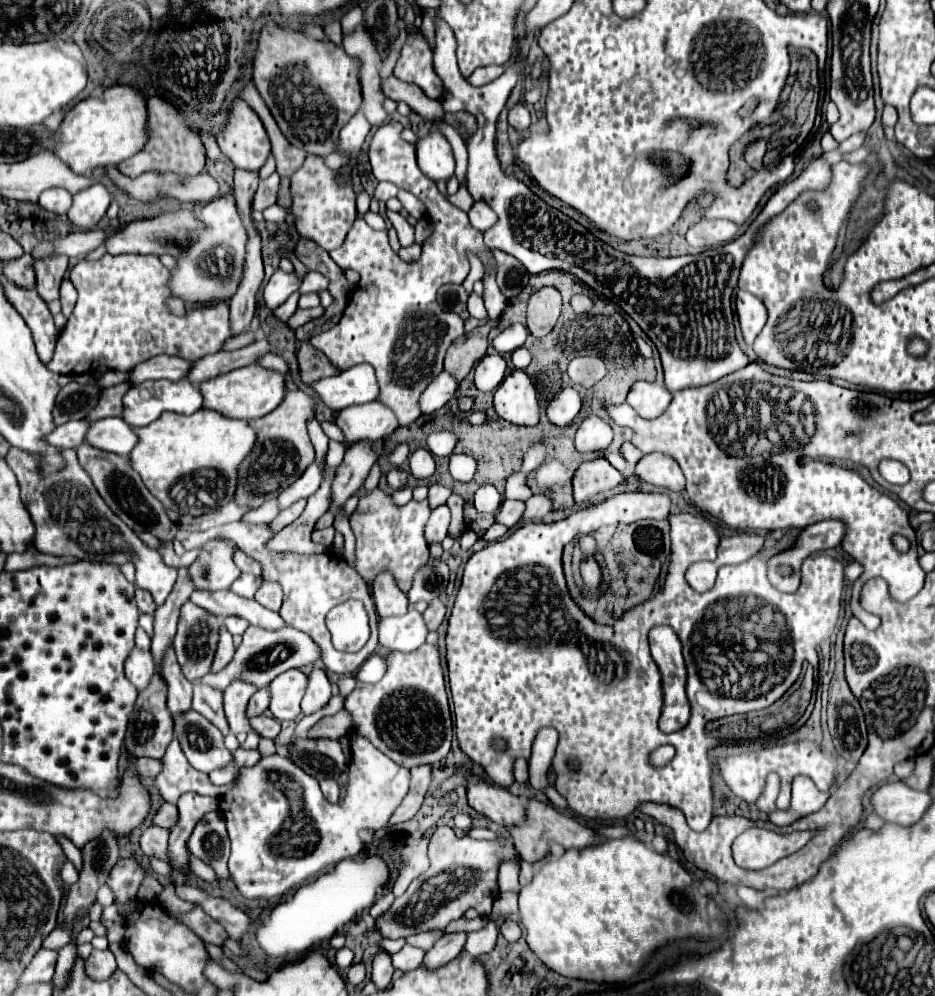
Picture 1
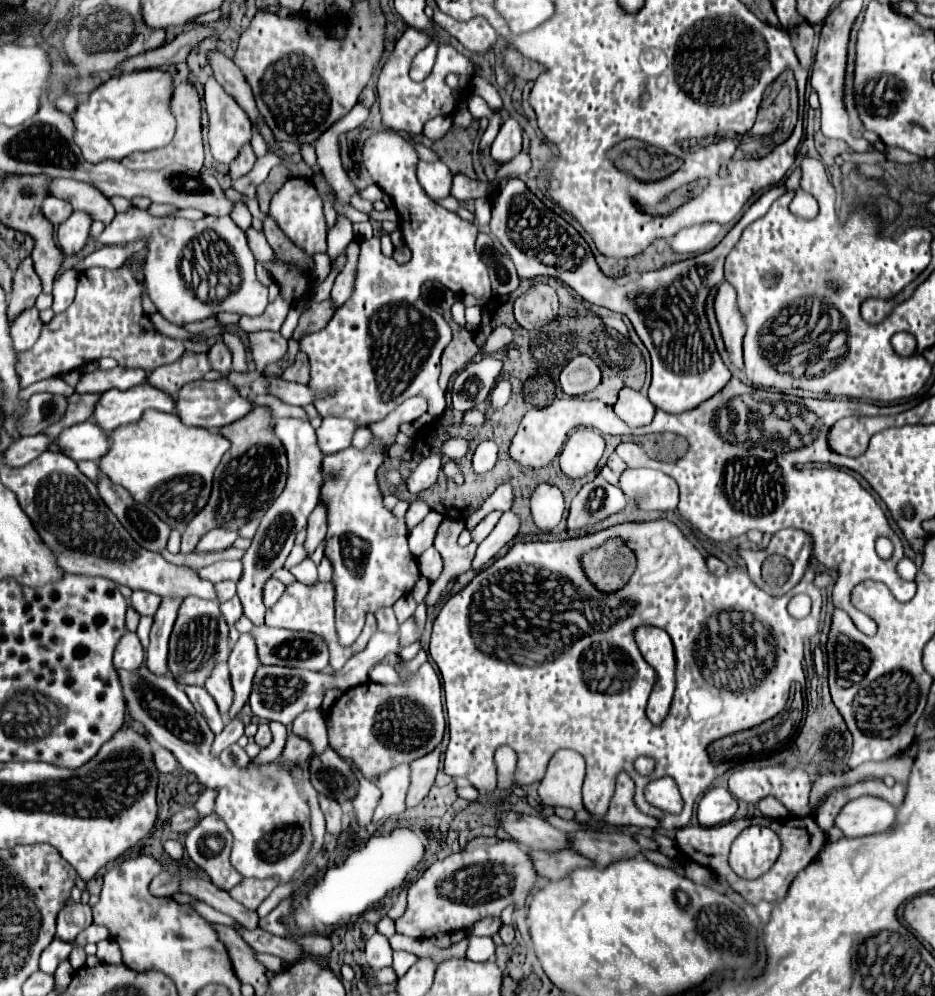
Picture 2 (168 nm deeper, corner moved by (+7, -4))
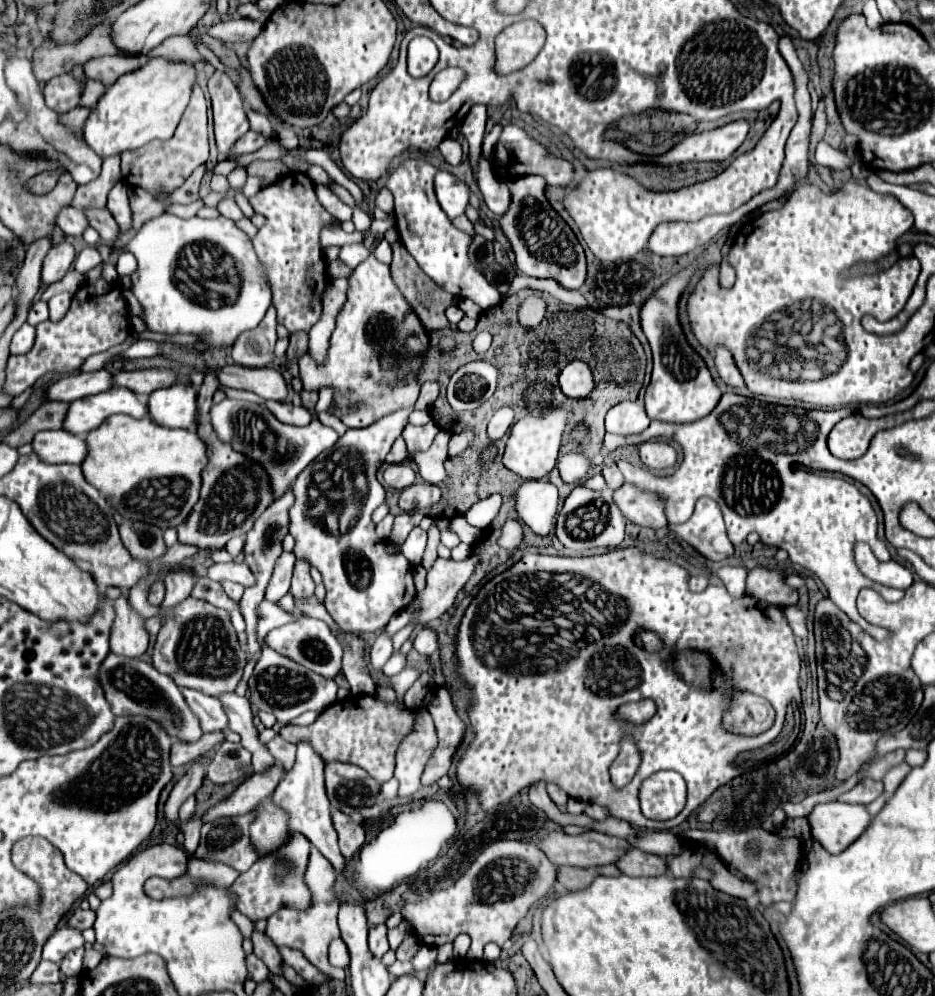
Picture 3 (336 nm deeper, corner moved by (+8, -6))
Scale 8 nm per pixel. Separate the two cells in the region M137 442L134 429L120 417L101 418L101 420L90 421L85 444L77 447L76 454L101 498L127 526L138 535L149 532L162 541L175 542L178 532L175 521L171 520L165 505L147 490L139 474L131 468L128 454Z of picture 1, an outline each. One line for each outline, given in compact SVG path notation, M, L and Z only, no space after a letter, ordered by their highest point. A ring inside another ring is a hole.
M120 417L90 421L85 438L85 444L88 446L124 457L128 457L137 442L134 429Z
M86 444L78 446L76 454L101 498L127 526L130 526L138 535L149 532L149 534L157 536L162 541L171 540L175 542L175 536L178 532L175 521L171 520L165 505L157 500L143 485L143 480L141 480L139 474L131 468L128 457L101 451Z

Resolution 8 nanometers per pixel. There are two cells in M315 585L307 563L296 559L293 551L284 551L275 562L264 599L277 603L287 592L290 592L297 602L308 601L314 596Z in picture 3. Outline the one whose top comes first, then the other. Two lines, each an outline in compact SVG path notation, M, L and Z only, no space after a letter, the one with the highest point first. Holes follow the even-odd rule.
M282 552L279 556L271 578L268 580L264 599L277 603L289 592L289 587L293 579L293 571L296 563L296 556L292 552Z
M296 559L289 592L297 602L308 601L314 596L315 582L310 576L310 567L303 560Z

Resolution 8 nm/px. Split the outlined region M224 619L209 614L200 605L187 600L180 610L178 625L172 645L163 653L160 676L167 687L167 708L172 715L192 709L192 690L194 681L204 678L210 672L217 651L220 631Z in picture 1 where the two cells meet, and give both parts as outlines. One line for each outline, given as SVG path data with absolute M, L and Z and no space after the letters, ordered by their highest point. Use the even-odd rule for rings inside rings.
M190 600L183 604L172 646L183 675L191 683L204 678L210 672L217 651L222 625L224 625L223 618L209 614L200 605L197 606Z
M172 645L163 653L160 676L167 687L166 706L171 714L181 714L192 709L193 683L183 675Z

